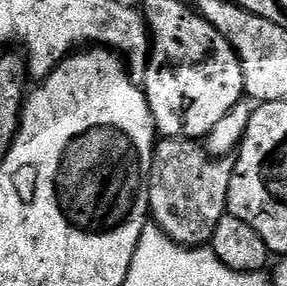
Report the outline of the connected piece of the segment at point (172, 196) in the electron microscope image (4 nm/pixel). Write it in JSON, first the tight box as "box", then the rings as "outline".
{"box":[147,139,234,248],"outline":[[[160,139],[155,146],[155,155],[151,157],[147,190],[151,199],[149,212],[154,223],[169,239],[187,248],[210,245],[217,222],[228,215],[227,195],[234,169],[230,159],[209,155],[202,143]]]}

